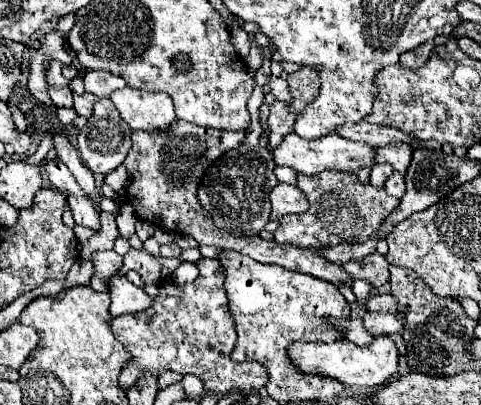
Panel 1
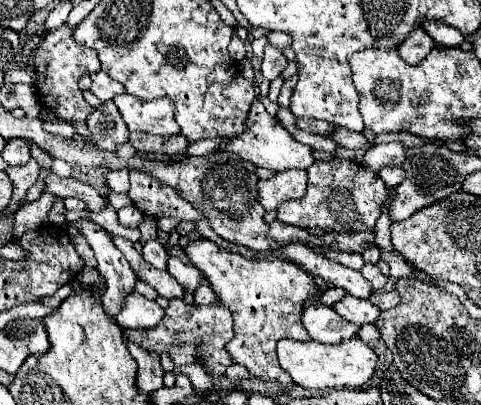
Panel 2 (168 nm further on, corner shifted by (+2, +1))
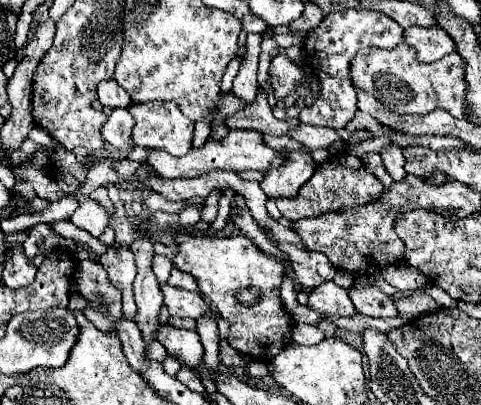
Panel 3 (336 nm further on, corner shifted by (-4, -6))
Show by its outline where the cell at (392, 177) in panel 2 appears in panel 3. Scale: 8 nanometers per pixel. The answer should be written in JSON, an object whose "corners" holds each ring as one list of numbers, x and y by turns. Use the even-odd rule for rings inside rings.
{"corners":[[388,145,380,151,384,167,388,169,388,173,392,175,394,181,402,181,406,177,404,171,404,157,402,157,402,149,398,145]]}

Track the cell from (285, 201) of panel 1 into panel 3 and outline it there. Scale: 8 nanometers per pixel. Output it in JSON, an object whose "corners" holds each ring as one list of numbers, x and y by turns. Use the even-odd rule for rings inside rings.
{"corners":[[288,151,288,155,292,155,292,159,288,159,284,167,276,167,276,171,268,171,260,183,268,197,294,197,316,171,316,163,308,151]]}

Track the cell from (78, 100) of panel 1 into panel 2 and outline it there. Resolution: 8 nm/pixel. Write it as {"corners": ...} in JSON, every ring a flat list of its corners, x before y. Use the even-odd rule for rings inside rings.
{"corners":[[60,26,60,28,46,34,44,42,36,50,34,64,36,64,36,74,38,74,36,94,40,98,40,104,54,110,62,120,76,122,76,132,80,136,88,138,90,132,86,128,86,118,94,108,84,100,84,96,78,88,78,81,82,74,94,74,100,70,98,54,92,48,76,44,72,38,72,30,66,26]]}

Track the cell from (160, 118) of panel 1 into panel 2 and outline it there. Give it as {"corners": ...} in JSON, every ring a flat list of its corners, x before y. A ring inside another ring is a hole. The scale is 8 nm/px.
{"corners":[[118,94,114,102,130,130,156,136,172,136,180,132,174,120,174,104,170,98,158,98,146,102,130,94]]}

